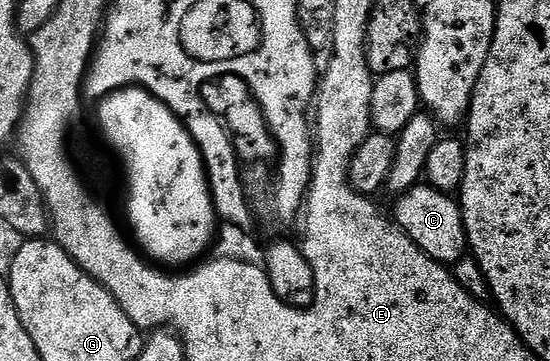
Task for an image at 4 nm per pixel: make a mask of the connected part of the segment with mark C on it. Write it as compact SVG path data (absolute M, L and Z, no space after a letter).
M418 183L400 194L396 201L397 206L391 212L396 228L406 233L428 257L443 266L452 267L458 259L466 256L467 238L461 206L450 194L440 193L427 183Z

